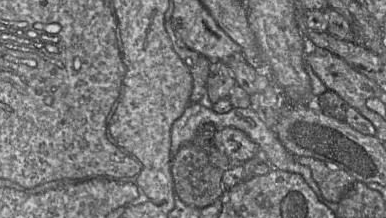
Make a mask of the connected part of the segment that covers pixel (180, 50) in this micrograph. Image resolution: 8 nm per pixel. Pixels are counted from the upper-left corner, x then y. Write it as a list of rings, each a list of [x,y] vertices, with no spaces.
[[[172,18],[171,22],[164,22],[164,24],[174,51],[186,65],[193,79],[190,103],[206,102],[207,81],[211,61],[185,45],[173,29]]]

